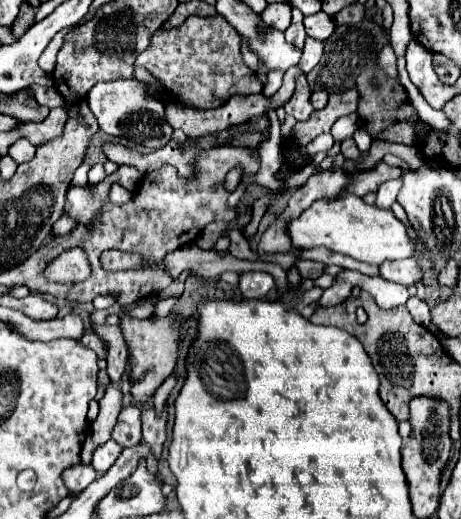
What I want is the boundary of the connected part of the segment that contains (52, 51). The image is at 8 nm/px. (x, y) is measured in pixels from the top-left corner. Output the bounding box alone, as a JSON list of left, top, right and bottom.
[38,27,74,71]

